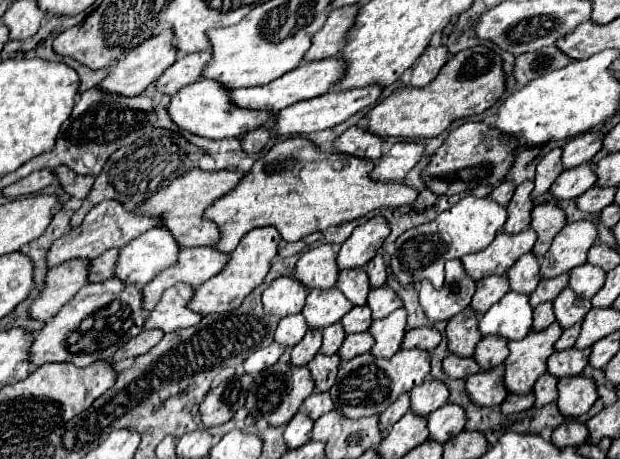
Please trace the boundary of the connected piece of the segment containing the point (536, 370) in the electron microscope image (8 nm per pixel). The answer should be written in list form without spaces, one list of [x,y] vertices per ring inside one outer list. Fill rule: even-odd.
[[[552,323],[546,331],[530,331],[520,341],[510,341],[506,365],[506,389],[510,393],[530,393],[536,379],[546,371],[546,359],[554,353],[554,343],[560,339],[560,323]]]

